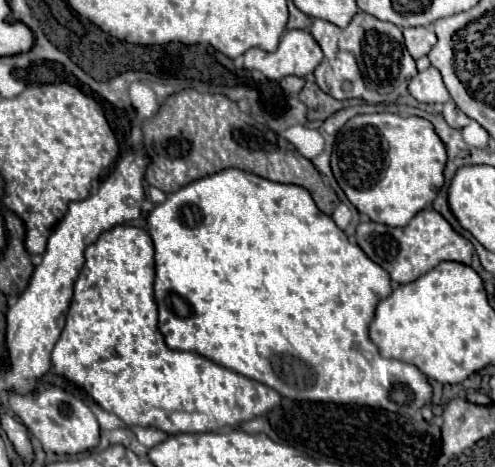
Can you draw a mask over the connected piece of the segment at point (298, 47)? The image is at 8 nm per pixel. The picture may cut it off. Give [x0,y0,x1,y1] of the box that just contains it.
[244,30,322,80]

